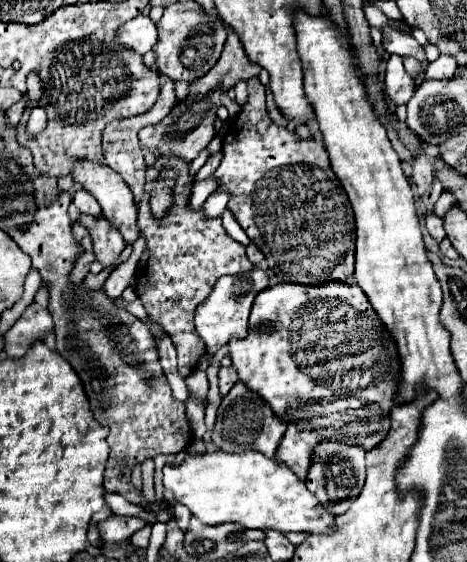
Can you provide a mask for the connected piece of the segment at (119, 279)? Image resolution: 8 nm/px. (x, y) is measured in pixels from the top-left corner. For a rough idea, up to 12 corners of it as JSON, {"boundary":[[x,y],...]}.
{"boundary":[[144,237],[104,283],[108,297],[118,299],[136,275]]}

